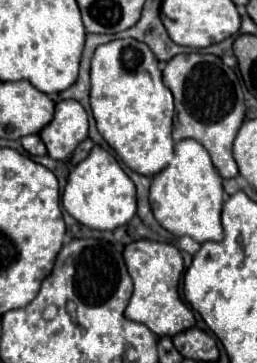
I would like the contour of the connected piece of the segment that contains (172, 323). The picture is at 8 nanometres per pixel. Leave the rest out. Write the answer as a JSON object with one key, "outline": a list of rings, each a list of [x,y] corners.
{"outline":[[[138,239],[124,247],[124,263],[134,281],[134,293],[126,307],[126,317],[146,325],[156,335],[176,335],[194,327],[194,313],[182,303],[178,293],[180,275],[184,269],[184,261],[180,251],[170,243],[158,243],[150,239]]]}

